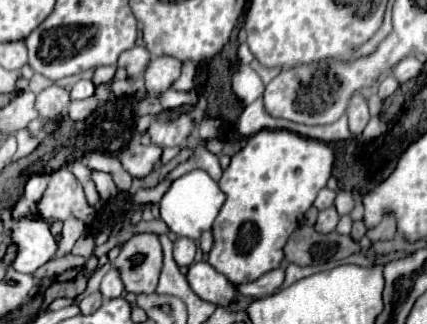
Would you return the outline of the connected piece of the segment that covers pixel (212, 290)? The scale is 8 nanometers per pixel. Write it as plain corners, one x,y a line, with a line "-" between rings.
193,262
187,270
187,282
199,298
219,306
227,306
237,298
235,286
207,262

